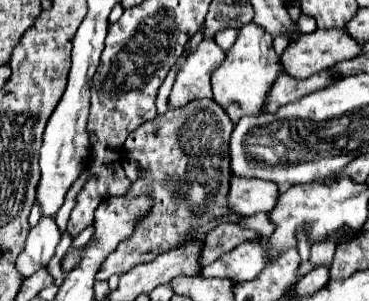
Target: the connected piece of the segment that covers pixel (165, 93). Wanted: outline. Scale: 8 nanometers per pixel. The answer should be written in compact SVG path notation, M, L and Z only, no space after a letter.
M179 59L179 63L177 63L175 67L171 68L167 77L165 78L164 82L162 83L162 85L158 90L157 98L156 98L156 107L157 107L158 115L164 114L168 109L168 106L167 106L168 98L169 98L173 83L175 81L175 77L179 71L179 67L181 67L181 63L183 63L183 59Z

